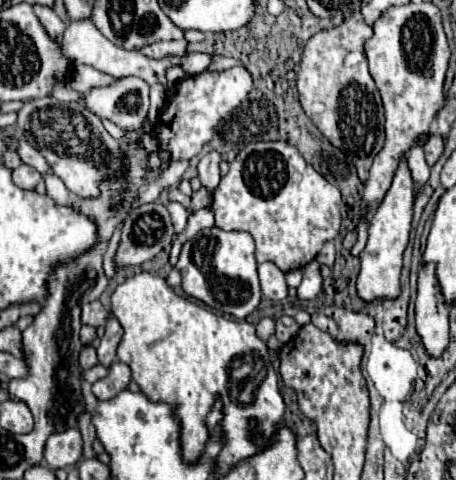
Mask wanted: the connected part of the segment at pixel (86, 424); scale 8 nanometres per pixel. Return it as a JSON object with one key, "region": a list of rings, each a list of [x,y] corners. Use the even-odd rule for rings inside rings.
{"region":[[[84,413],[84,415],[80,417],[78,427],[80,427],[80,433],[82,433],[82,441],[84,441],[84,457],[86,457],[86,459],[98,457],[98,455],[94,453],[94,449],[92,449],[92,443],[94,443],[94,439],[96,439],[96,429],[94,429],[94,425],[90,423],[90,415],[88,415],[88,413]]]}

